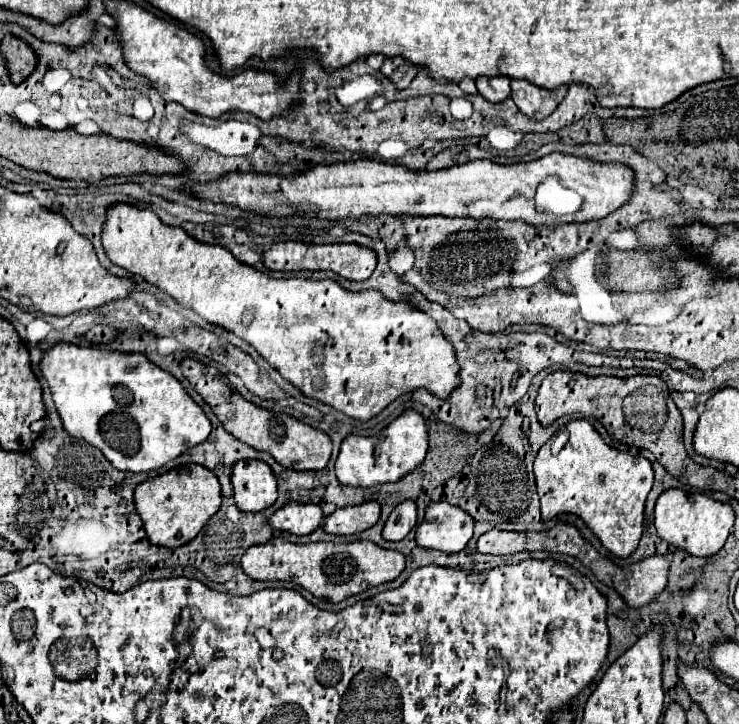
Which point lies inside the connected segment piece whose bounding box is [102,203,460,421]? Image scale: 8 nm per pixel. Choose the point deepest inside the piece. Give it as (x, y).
(356, 352)

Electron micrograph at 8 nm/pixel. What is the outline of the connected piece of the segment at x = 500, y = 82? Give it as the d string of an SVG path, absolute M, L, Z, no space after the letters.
M478 77L476 87L478 87L478 93L492 103L502 103L510 97L508 77Z

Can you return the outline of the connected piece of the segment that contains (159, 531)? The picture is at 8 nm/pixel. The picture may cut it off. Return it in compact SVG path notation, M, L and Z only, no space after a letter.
M182 465L148 479L134 489L134 505L144 521L148 541L160 547L182 547L192 541L206 521L220 509L220 483L210 469Z

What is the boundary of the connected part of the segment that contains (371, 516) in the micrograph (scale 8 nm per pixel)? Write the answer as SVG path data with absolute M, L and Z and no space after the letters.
M366 501L360 505L350 505L344 509L336 509L336 513L328 515L324 521L324 531L334 535L352 535L372 527L380 517L378 501Z

